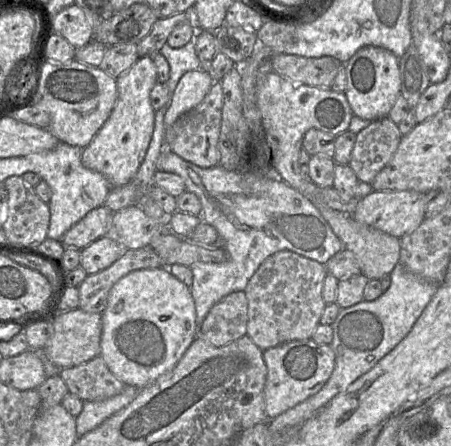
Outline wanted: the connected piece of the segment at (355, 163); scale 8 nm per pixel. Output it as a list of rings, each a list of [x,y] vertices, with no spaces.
[[[388,116],[357,133],[348,165],[358,180],[371,185],[396,153],[401,139],[398,125]]]

